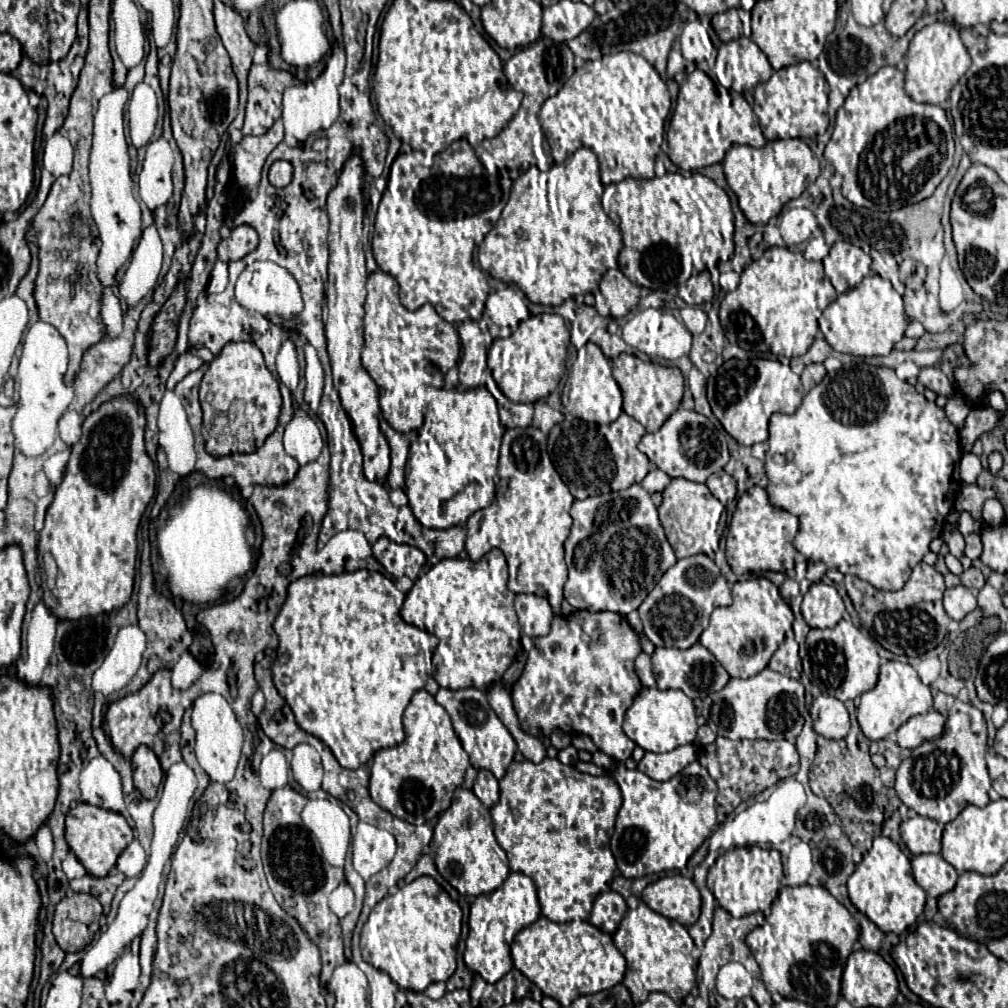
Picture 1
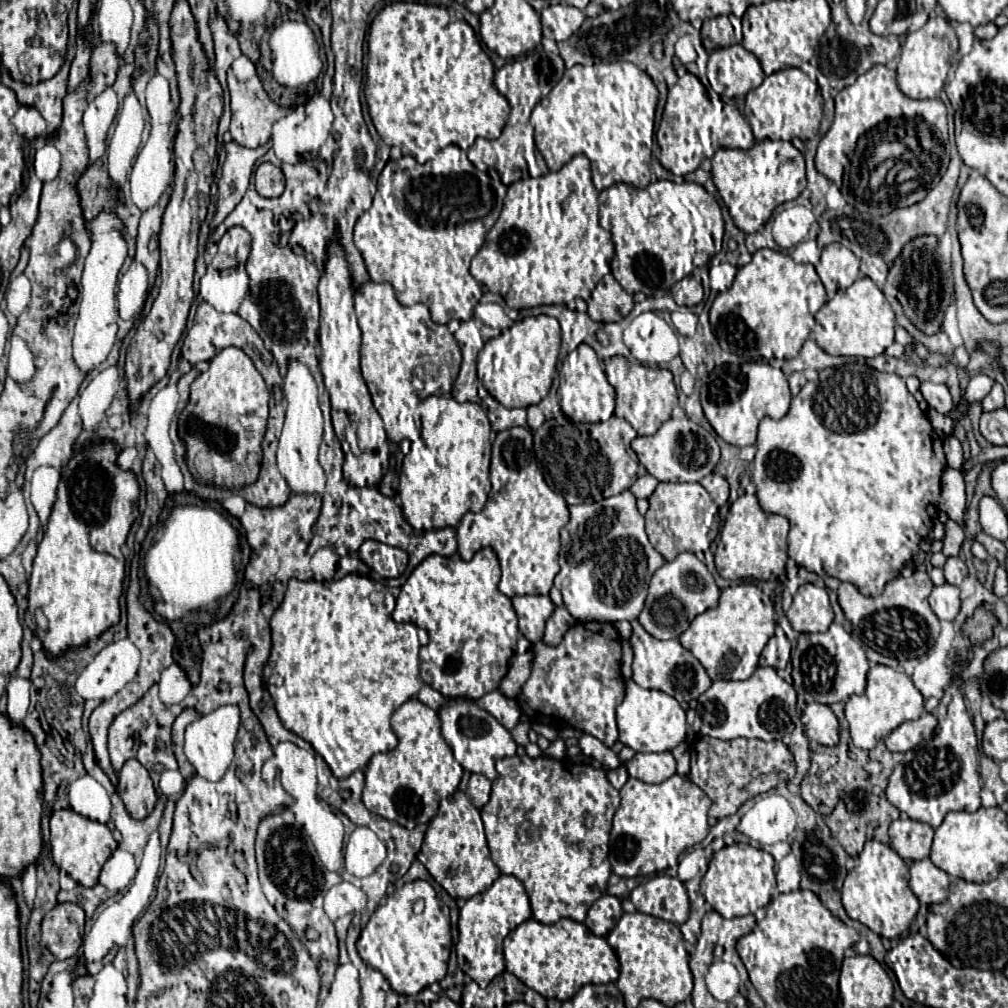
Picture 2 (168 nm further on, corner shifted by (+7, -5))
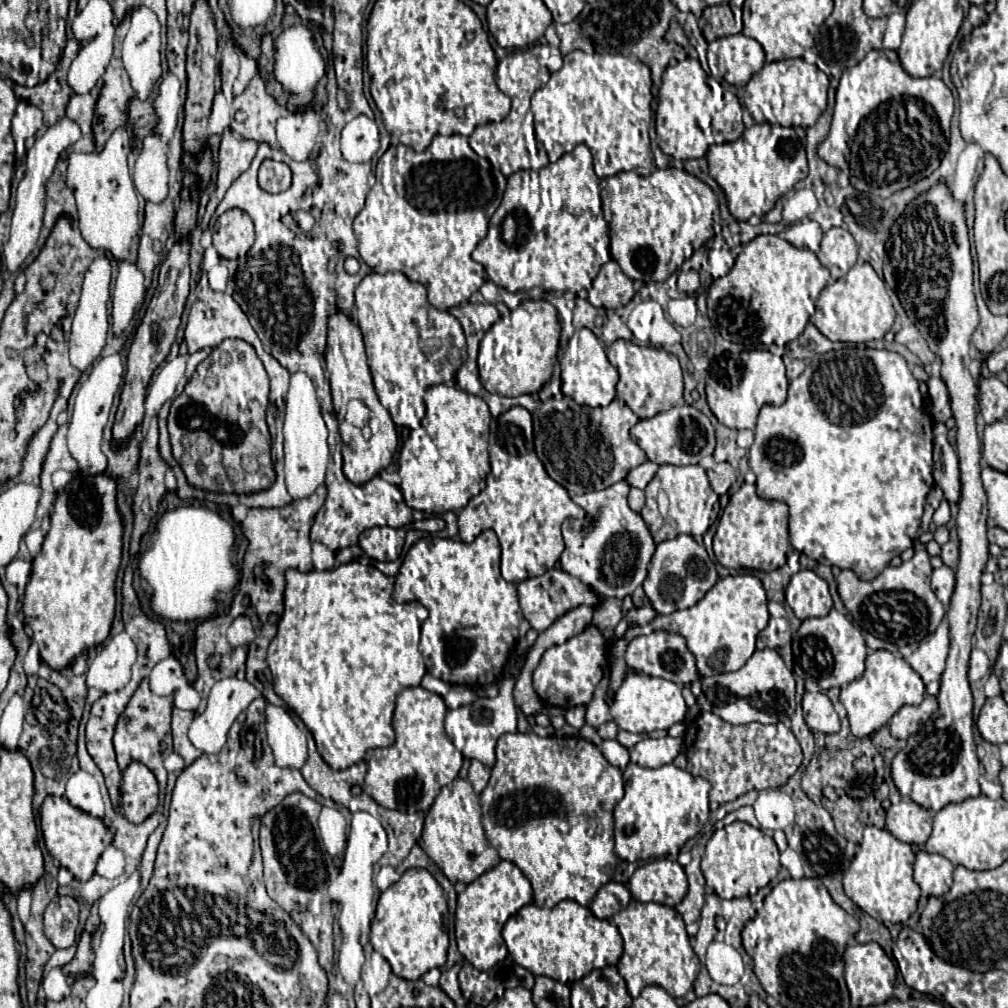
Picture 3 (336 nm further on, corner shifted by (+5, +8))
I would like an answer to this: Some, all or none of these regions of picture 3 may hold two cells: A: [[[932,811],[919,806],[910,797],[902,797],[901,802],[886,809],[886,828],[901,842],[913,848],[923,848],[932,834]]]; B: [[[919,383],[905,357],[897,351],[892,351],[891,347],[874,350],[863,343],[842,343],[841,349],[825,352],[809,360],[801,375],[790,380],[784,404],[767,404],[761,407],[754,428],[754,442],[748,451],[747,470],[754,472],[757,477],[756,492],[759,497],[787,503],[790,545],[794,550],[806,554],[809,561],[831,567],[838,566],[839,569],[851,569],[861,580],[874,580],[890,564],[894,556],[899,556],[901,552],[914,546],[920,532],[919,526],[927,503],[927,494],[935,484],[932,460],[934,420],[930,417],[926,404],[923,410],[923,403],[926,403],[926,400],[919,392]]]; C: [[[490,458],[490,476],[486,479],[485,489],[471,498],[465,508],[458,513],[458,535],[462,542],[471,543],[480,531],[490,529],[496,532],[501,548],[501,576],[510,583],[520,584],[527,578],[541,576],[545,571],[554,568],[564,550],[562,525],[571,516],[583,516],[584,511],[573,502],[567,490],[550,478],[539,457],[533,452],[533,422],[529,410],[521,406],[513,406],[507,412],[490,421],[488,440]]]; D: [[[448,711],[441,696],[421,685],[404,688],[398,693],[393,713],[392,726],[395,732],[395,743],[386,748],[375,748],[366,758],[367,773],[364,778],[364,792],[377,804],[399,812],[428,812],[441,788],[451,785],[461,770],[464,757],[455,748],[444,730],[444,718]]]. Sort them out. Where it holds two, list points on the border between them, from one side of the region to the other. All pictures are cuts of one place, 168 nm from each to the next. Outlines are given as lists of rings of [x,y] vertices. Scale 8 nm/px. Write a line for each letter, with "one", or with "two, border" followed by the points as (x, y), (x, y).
A: one
B: one
C: one
D: one

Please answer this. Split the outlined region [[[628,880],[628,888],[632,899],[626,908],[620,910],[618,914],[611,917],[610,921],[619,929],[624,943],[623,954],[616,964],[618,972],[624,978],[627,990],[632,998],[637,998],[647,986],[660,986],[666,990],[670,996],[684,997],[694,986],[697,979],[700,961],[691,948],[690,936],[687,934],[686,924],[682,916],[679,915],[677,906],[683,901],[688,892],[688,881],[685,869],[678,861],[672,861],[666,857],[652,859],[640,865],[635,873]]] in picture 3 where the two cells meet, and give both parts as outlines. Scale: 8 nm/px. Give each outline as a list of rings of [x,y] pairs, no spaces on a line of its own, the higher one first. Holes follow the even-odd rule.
[[[666,857],[652,859],[640,865],[628,880],[632,899],[677,906],[688,892],[685,869],[678,861]]]
[[[631,899],[627,907],[612,916],[610,921],[619,929],[624,943],[616,968],[633,999],[647,986],[660,986],[675,999],[684,997],[693,988],[700,961],[689,943],[686,924],[675,907]]]

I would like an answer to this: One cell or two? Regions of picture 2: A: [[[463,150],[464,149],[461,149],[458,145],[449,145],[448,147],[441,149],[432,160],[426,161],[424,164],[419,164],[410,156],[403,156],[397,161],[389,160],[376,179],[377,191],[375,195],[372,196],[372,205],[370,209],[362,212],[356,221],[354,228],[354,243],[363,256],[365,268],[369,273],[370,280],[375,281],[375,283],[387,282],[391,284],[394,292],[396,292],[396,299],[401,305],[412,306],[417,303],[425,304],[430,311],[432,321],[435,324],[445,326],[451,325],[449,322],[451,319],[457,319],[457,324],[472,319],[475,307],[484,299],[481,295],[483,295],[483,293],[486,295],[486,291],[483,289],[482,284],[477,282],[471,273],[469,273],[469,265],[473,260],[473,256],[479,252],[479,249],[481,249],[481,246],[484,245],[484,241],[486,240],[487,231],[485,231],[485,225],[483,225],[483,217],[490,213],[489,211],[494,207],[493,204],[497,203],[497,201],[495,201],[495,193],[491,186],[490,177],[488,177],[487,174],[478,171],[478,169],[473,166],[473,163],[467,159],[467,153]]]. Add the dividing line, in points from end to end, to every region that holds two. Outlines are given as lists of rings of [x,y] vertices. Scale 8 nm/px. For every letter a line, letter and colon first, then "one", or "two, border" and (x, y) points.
A: one

